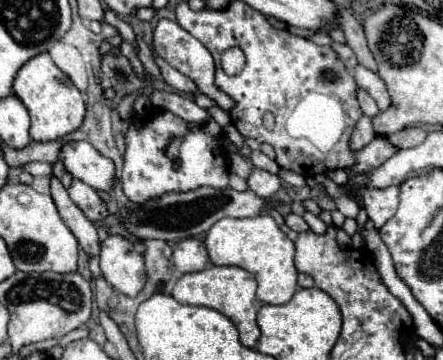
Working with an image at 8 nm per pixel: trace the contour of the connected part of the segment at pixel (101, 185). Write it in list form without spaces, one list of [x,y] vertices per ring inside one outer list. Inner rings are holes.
[[[66,142],[60,148],[64,168],[96,190],[110,190],[114,184],[114,164],[88,142]]]

